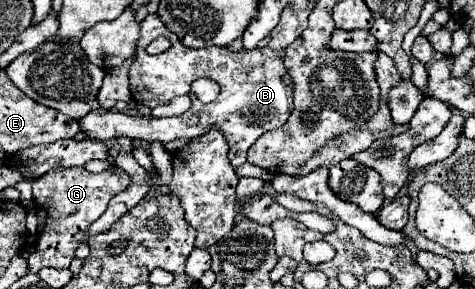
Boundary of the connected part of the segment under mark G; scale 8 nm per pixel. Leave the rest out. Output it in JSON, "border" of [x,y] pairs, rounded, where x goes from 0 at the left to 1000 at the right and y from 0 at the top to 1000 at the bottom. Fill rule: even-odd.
{"border":[[[177,578],[114,585],[67,626],[80,737],[80,869],[59,889],[63,945],[80,945],[93,924],[143,931],[156,896],[156,869],[181,834],[185,785],[223,730],[227,696],[274,633],[269,599],[253,578],[236,578],[219,599],[189,599]]]}

